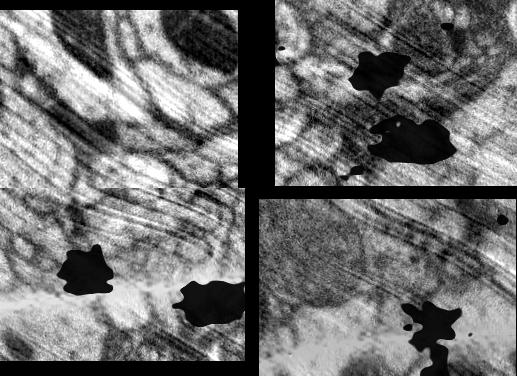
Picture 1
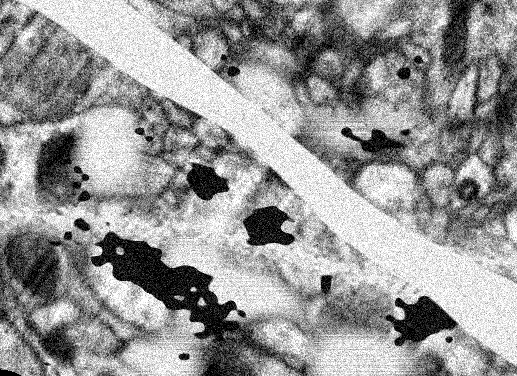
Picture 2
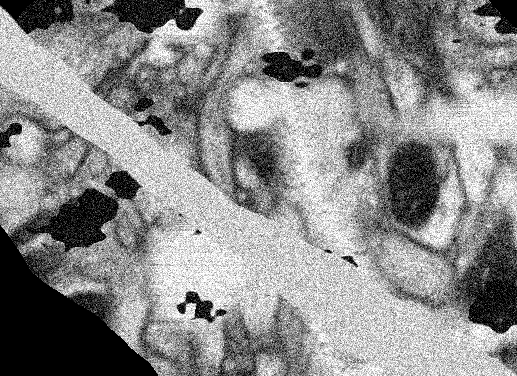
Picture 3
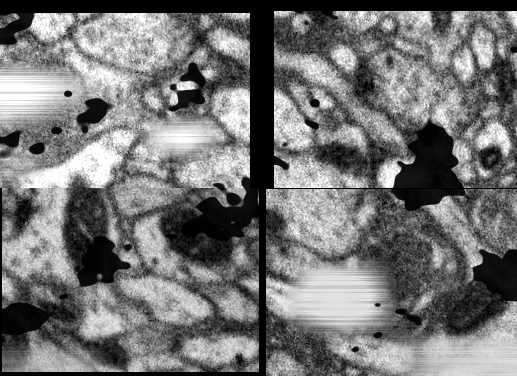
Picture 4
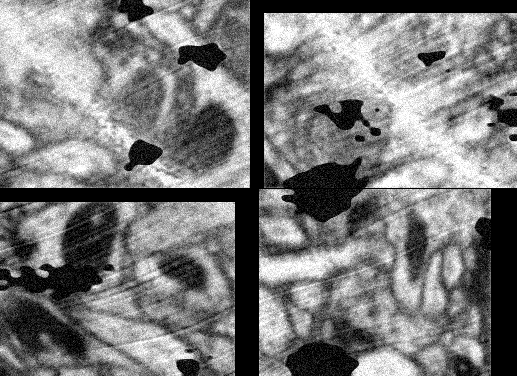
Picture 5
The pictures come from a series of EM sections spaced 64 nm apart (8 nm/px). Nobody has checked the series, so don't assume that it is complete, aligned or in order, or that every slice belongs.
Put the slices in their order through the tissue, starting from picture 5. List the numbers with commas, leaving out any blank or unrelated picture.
5, 2, 4, 3, 1

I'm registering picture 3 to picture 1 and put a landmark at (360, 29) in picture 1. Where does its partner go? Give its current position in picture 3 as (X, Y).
(344, 92)

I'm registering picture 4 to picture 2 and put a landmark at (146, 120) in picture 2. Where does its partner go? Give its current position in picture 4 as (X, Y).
(149, 136)

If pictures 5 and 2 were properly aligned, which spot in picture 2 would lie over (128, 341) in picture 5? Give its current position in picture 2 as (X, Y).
(98, 271)

